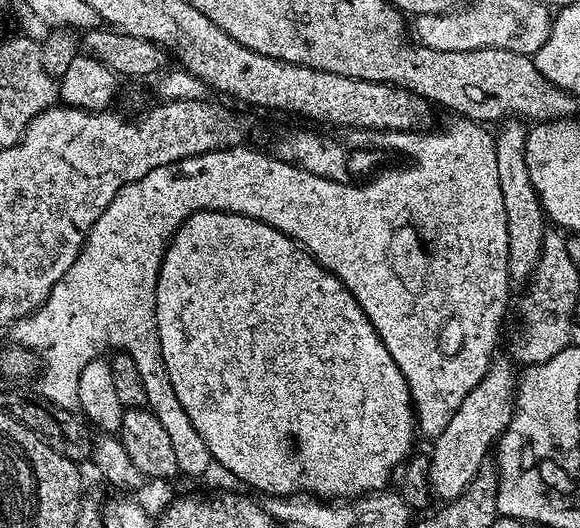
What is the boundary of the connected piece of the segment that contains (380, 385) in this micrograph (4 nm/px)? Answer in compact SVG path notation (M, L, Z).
M205 209L204 212L194 213L187 221L183 221L182 226L177 229L174 237L170 240L170 244L166 246L166 254L158 272L156 327L160 339L160 351L164 355L164 367L168 371L168 379L172 379L172 391L176 391L176 399L180 399L180 407L184 407L184 411L188 411L188 419L192 419L192 427L196 427L196 431L200 431L200 439L204 439L204 443L208 443L208 451L219 466L222 464L236 480L243 481L244 484L251 485L254 489L259 489L262 495L290 497L293 493L312 493L315 497L323 499L349 499L361 497L364 493L376 493L389 486L386 484L389 483L394 468L409 455L410 448L414 445L416 414L414 412L414 400L410 398L410 388L396 363L396 359L392 359L392 355L388 353L388 347L384 347L380 335L372 327L368 315L364 315L360 303L356 303L356 299L350 294L348 287L344 287L344 283L335 273L329 273L303 245L299 245L297 241L293 241L292 238L284 235L276 227L268 227L268 223L245 217L239 213L222 213L218 209Z

